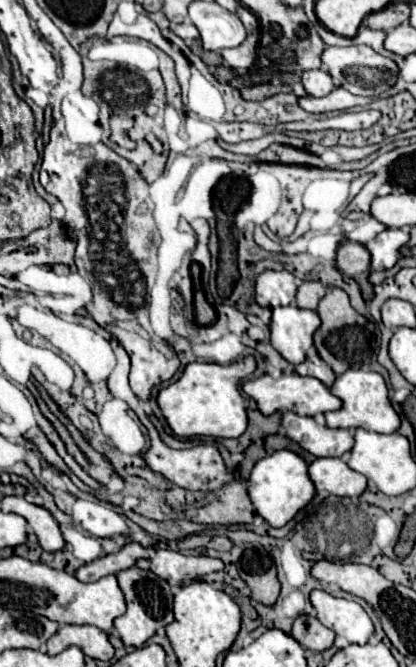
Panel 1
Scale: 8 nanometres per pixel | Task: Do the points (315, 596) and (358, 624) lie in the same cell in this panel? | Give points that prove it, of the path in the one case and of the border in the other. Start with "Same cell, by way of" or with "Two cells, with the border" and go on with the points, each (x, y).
Same cell, by way of (337, 612)

